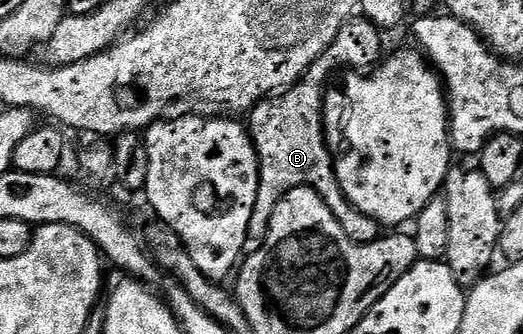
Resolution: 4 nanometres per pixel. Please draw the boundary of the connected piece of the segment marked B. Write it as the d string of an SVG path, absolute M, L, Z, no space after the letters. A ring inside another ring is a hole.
M362 16L352 17L337 32L337 38L303 77L287 90L262 98L249 111L249 133L255 143L255 151L259 157L259 195L253 208L253 216L249 220L249 232L245 236L244 255L257 252L265 244L265 236L269 228L269 220L273 216L273 208L285 195L298 186L312 186L329 204L333 216L345 228L345 236L354 242L374 242L380 237L381 227L369 216L352 206L350 200L343 195L343 189L335 175L335 164L331 161L331 152L327 149L327 139L323 132L323 98L327 95L331 73L342 66L351 66L352 71L367 72L384 57L383 38L380 27Z

